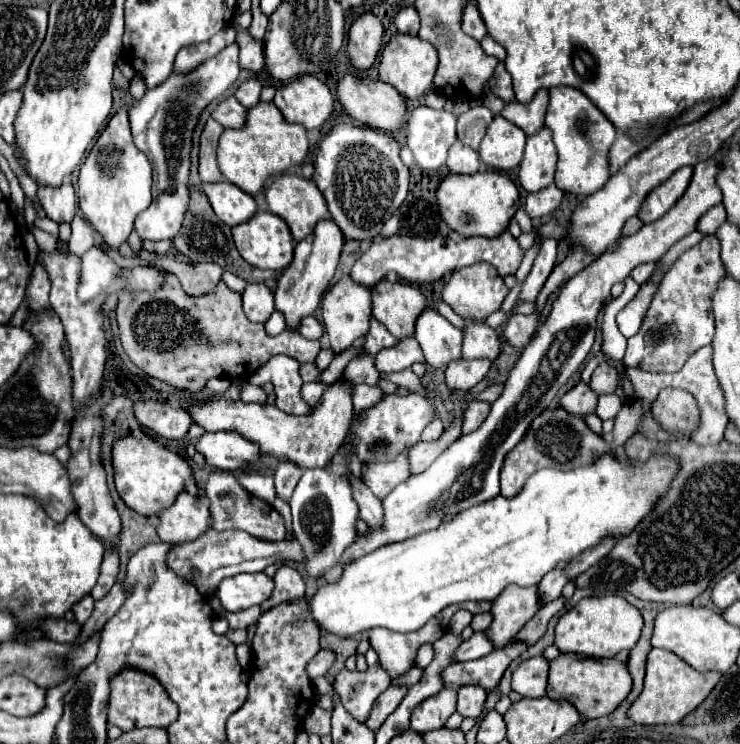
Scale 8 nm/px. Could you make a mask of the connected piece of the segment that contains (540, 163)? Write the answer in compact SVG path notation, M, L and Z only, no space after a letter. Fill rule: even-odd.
M540 128L536 136L528 136L526 152L520 164L520 184L528 192L536 192L540 188L546 188L548 184L554 184L554 172L556 172L556 148L552 142L552 130Z

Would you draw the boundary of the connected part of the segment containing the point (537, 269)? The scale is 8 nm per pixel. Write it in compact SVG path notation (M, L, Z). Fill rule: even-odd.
M544 238L540 252L538 252L534 264L532 264L532 270L522 284L522 292L520 292L522 302L534 302L536 300L536 296L542 290L548 274L554 268L554 262L556 262L556 240Z

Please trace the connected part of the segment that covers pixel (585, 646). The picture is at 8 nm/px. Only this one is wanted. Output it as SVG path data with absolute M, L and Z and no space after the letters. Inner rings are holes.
M592 596L582 598L572 610L560 616L556 624L556 646L562 654L574 652L590 658L614 658L620 650L630 650L640 638L640 612L620 596Z

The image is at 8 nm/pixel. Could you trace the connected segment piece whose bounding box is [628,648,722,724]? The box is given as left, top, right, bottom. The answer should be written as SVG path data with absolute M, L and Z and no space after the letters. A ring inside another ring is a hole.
M652 648L646 664L644 690L638 700L630 706L628 718L636 724L676 724L690 714L716 686L720 672L696 672L690 664L684 664L676 654L660 648Z

